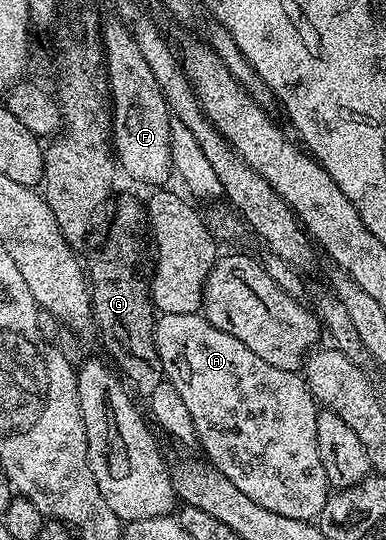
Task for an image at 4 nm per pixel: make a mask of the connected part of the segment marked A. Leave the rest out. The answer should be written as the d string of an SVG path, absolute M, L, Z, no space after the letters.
M201 312L161 314L154 322L154 350L160 355L165 380L176 387L176 395L184 399L188 415L192 415L194 436L197 444L202 444L206 451L205 460L232 479L252 503L260 503L260 507L276 511L276 515L288 515L288 519L313 522L326 502L328 482L316 439L320 406L306 386L305 376L298 371L284 371L272 367L272 363L264 363L264 359L248 351L240 339L212 327Z

